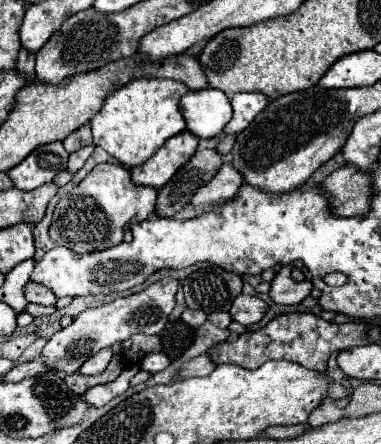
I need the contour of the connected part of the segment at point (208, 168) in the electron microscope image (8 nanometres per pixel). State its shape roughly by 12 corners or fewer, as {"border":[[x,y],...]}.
{"border":[[197,150],[159,190],[155,214],[169,218],[211,180],[223,158]]}

